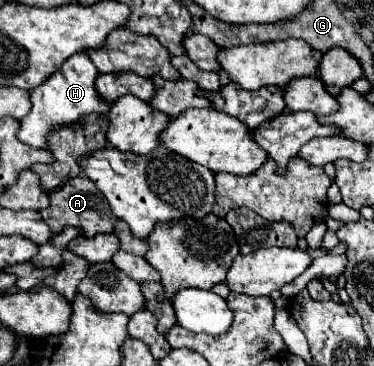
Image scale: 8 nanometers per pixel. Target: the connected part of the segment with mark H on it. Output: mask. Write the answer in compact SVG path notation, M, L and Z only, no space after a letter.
M84 52L70 56L58 72L54 72L42 86L38 86L36 90L30 92L32 110L28 116L24 116L20 120L18 140L22 140L24 144L30 144L34 148L46 148L50 130L54 130L58 126L82 126L82 118L86 114L106 116L112 104L106 102L96 90L98 74L100 74L98 68L94 66L94 62L90 62L90 58Z

